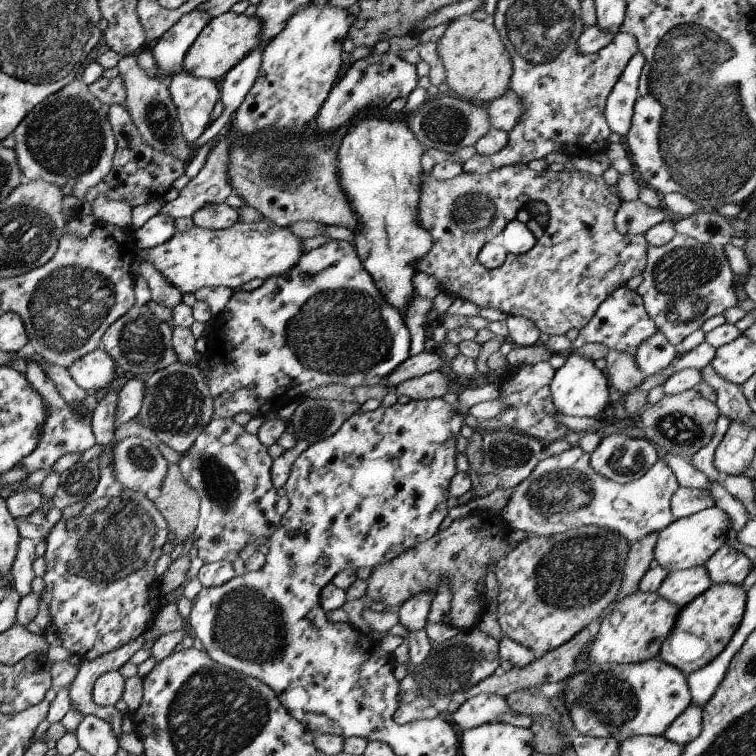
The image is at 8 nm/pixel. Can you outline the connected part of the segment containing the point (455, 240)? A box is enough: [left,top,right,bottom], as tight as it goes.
[416,164,647,337]

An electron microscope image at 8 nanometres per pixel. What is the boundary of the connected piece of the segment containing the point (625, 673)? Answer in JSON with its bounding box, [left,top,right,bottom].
[563,657,690,741]

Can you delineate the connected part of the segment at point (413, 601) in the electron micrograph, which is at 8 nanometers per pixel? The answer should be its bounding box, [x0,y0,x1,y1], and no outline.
[398,592,432,632]

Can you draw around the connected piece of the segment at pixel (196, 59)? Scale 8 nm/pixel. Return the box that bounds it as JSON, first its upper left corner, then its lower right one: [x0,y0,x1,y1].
[179,10,262,80]

